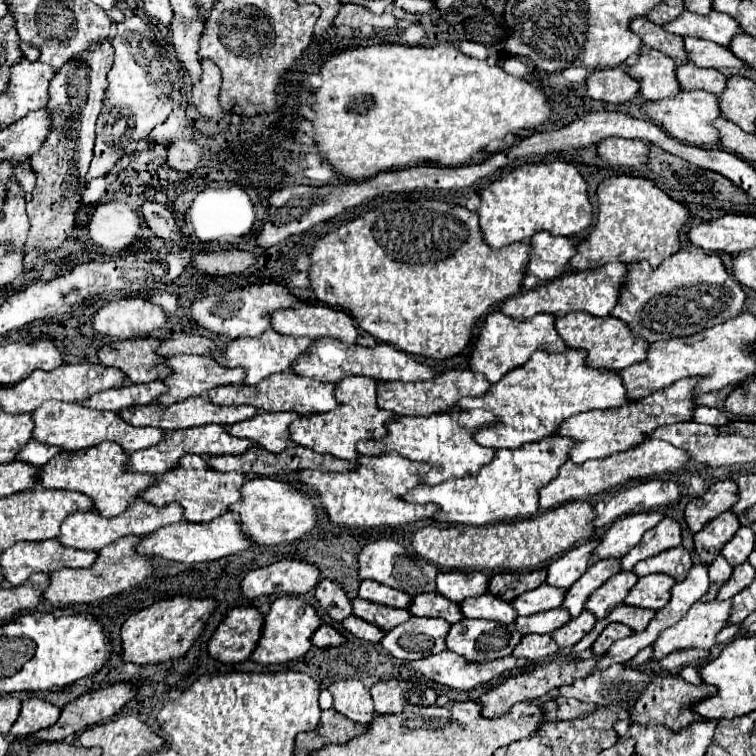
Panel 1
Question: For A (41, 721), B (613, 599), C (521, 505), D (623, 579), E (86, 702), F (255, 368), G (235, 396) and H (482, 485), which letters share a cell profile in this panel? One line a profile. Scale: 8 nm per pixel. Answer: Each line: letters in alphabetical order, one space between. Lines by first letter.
A
B D
C H
E
F
G

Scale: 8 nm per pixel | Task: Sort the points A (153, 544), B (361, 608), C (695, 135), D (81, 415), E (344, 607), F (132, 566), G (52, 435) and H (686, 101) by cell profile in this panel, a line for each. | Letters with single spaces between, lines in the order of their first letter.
A
B
C H
D G
E
F

